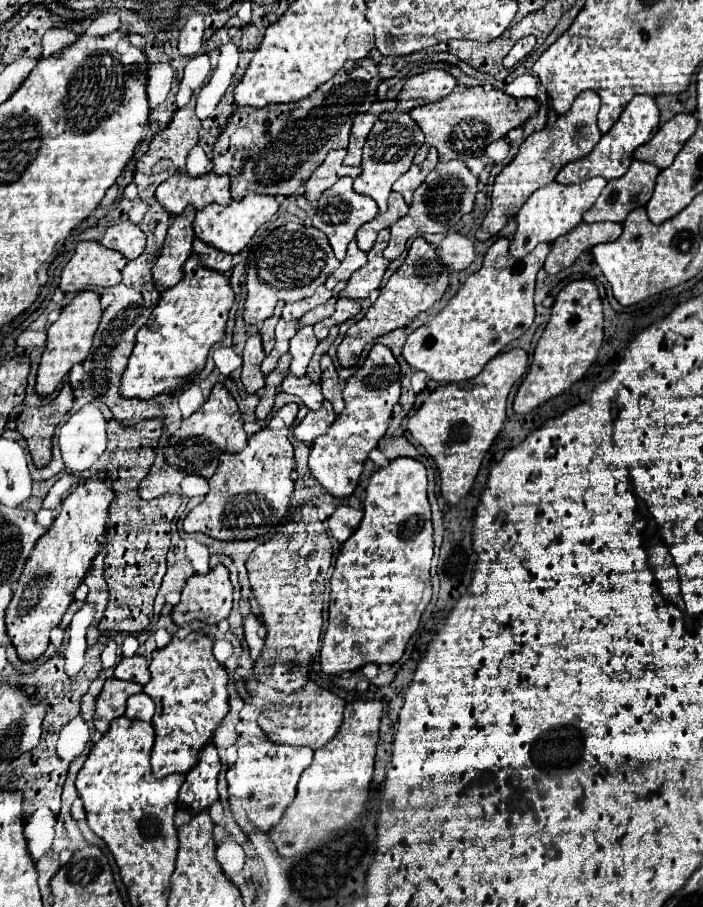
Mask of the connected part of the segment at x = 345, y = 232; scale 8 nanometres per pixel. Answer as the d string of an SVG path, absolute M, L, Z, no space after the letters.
M343 177L333 187L323 191L323 195L319 197L317 209L315 209L315 215L313 215L313 227L325 233L325 237L329 239L329 245L335 251L335 257L339 261L343 261L345 253L347 253L347 245L349 245L349 241L355 239L357 229L363 223L373 221L375 217L377 217L377 203L373 199L369 199L369 197L363 197L363 195L355 193L353 191L353 179Z

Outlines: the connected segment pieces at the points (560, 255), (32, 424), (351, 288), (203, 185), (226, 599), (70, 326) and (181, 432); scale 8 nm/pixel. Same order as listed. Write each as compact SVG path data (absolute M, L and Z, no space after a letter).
M609 221L607 223L579 223L567 235L551 243L551 253L543 269L547 273L559 273L561 269L571 267L583 251L593 249L599 243L615 241L621 235L621 231L623 231L621 223L609 223Z
M63 385L59 395L43 407L25 407L17 417L17 431L27 443L35 467L47 467L51 461L51 439L55 427L73 407L73 389Z
M385 229L377 235L377 241L375 241L373 249L367 253L369 261L351 275L351 279L347 281L347 287L339 293L339 297L365 299L365 297L369 297L369 293L373 289L381 287L383 273L389 265L389 261L383 257L383 251L385 251L387 243L389 243L389 231Z
M187 173L173 175L157 187L155 199L169 215L181 215L187 205L193 205L199 211L209 203L229 205L233 201L229 193L229 177L215 173L197 179Z
M215 565L209 573L187 579L181 601L171 611L171 619L175 625L185 625L195 619L215 625L231 613L231 601L233 585L229 571L223 565Z
M81 291L73 297L73 301L69 305L65 305L61 309L59 319L47 329L47 345L39 363L39 371L37 371L37 385L35 391L43 397L51 395L65 379L65 375L71 371L71 367L75 363L85 361L91 343L93 343L93 335L97 331L97 323L101 319L101 303L99 303L99 295L93 291Z
M217 383L211 389L209 399L187 419L181 421L179 429L169 437L169 447L165 451L165 461L177 465L183 473L193 473L209 479L215 469L219 455L225 451L239 451L247 445L247 435L243 431L241 411L233 395L225 389L223 383Z

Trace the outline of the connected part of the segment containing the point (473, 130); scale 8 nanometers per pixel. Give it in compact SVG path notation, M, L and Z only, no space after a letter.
M467 87L461 91L453 91L453 95L447 95L437 103L415 107L413 111L409 111L409 115L421 127L425 143L439 151L439 161L465 161L469 157L481 157L493 141L505 137L511 129L521 127L529 117L537 113L537 109L539 105L535 99L515 99L505 91Z

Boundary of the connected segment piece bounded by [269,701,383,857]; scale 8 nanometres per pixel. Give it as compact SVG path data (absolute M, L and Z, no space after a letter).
M353 701L345 707L343 725L339 727L337 735L325 747L315 751L311 767L303 771L297 785L297 795L285 811L285 819L269 829L269 837L281 857L297 855L361 815L373 777L381 713L381 701Z

